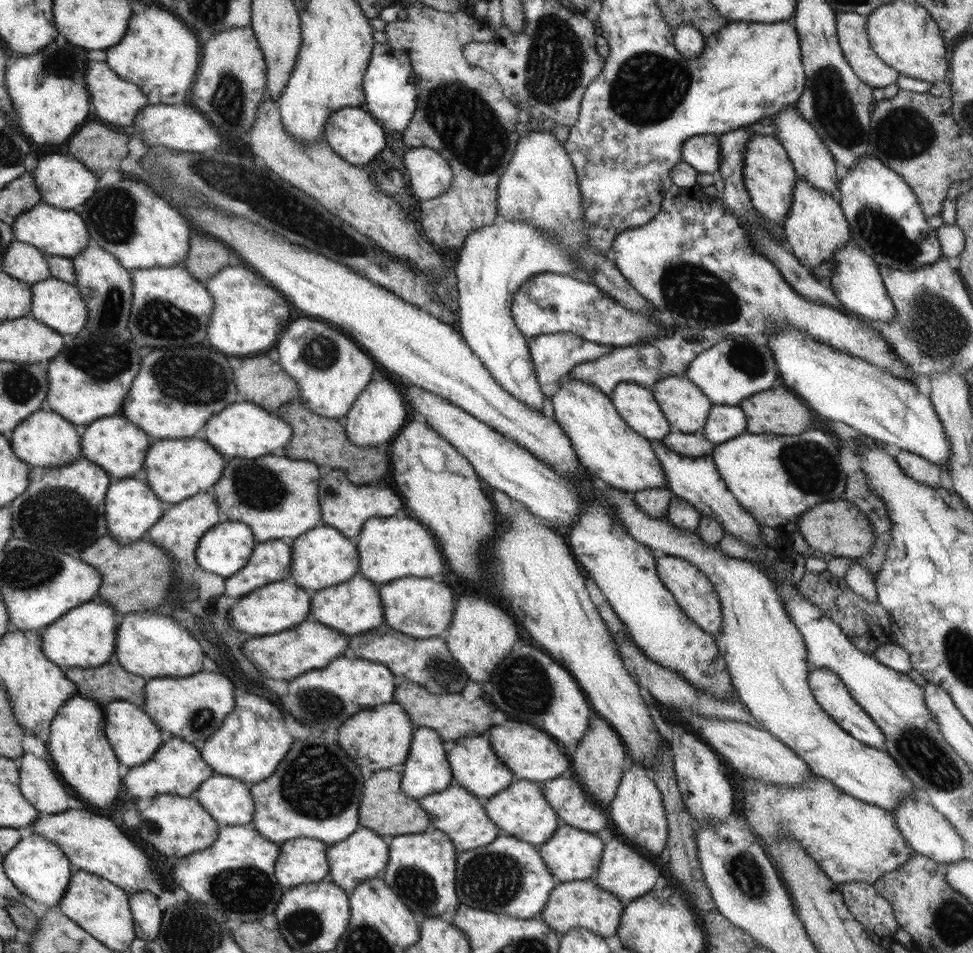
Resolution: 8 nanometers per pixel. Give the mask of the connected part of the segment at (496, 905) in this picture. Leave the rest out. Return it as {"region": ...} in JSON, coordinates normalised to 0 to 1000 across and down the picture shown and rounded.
{"region":[[[514,875],[499,888],[472,893],[470,897],[470,925],[473,928],[469,929],[474,951],[543,965],[559,956],[567,934],[576,928],[558,901],[554,889],[528,877]]]}

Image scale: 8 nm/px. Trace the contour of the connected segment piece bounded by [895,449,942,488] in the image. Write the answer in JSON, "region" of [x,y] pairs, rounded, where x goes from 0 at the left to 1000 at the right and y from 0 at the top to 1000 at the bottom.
{"region":[[[931,471],[923,472],[920,482],[924,490],[933,499],[943,504],[946,508],[953,509],[954,512],[966,512],[966,495],[968,490],[952,483],[949,478],[933,474]]]}

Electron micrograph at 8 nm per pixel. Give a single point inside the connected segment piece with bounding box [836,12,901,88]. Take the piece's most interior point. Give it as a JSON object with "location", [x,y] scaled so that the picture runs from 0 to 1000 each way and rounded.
{"location":[876,28]}

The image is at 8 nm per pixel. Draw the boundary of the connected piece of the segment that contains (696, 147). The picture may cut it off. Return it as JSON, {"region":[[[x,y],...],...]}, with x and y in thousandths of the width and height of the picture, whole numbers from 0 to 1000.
{"region":[[[738,142],[714,143],[703,150],[700,156],[701,168],[716,179],[728,183],[739,180],[742,161]]]}

